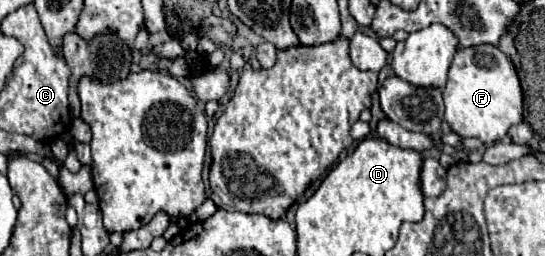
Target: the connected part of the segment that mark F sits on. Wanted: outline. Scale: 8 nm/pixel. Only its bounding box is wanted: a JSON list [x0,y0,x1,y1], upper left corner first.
[443,46,523,146]

